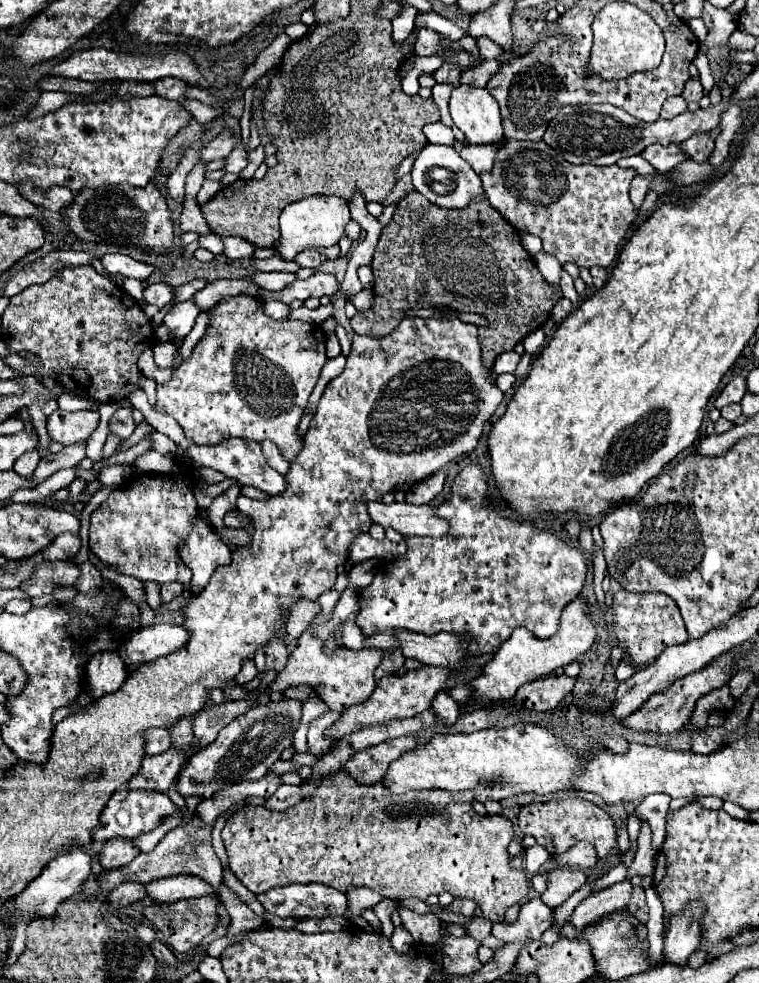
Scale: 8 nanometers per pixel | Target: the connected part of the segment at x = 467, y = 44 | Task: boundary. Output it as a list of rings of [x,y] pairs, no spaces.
[[[467,34],[464,36],[464,38],[460,39],[460,42],[462,43],[464,50],[469,52],[479,63],[483,62],[483,59],[479,54],[476,40],[474,38]]]

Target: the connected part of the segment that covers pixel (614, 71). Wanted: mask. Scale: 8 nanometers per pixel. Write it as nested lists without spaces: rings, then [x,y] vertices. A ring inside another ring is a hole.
[[[612,2],[596,16],[593,24],[593,44],[588,60],[588,72],[598,74],[604,80],[628,78],[636,72],[654,70],[664,54],[662,28],[642,10],[632,4]]]

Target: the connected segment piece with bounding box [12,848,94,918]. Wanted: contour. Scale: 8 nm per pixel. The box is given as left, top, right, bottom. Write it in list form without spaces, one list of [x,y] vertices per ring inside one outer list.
[[[70,848],[62,854],[58,854],[58,858],[52,858],[48,862],[48,866],[42,870],[42,874],[36,880],[32,880],[20,896],[12,898],[14,908],[36,910],[38,916],[46,916],[46,918],[54,916],[58,904],[72,898],[80,890],[82,880],[86,880],[92,874],[92,860],[94,860],[94,856],[82,848]]]

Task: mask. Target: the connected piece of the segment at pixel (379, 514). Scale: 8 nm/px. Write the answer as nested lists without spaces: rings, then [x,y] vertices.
[[[370,502],[368,512],[374,524],[382,528],[394,528],[402,536],[442,536],[448,534],[448,522],[436,516],[434,506],[412,506],[408,502]]]

